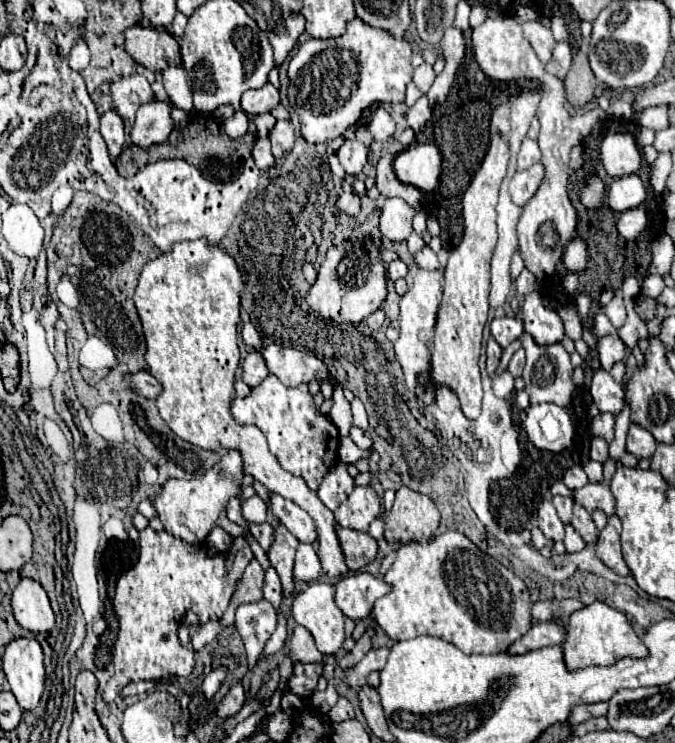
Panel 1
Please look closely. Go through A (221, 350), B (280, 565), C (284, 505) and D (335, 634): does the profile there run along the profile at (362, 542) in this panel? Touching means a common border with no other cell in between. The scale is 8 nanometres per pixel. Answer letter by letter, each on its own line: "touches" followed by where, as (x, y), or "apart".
A: touches (341, 549)
B: apart
C: apart
D: apart

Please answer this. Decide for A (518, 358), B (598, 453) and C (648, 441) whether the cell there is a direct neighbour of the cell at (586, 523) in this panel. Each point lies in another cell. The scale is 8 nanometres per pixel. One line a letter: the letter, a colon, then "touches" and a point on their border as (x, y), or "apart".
A: apart
B: apart
C: apart

